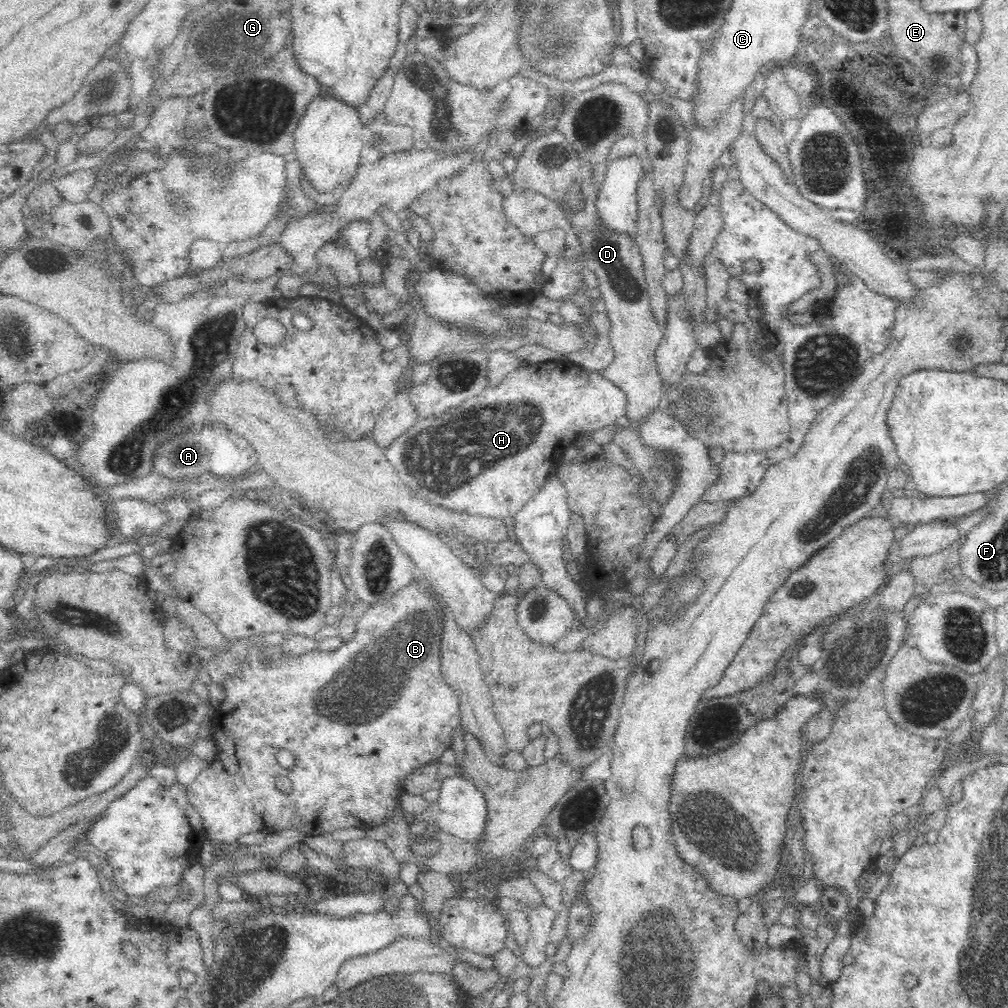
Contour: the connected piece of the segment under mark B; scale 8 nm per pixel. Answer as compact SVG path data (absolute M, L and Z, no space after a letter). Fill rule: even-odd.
M427 580L412 582L412 584L408 584L408 588L400 589L395 595L388 598L388 602L384 602L384 604L374 604L372 608L362 608L362 612L360 612L357 608L357 617L359 621L357 622L357 629L352 640L345 641L342 647L334 651L321 651L319 649L312 650L312 652L306 652L306 654L300 654L300 656L289 656L289 654L285 654L283 650L280 650L278 646L250 648L250 650L248 650L248 658L246 657L244 662L242 662L242 666L240 666L240 673L236 676L227 677L225 683L222 684L226 697L223 702L220 703L220 708L216 708L214 715L210 719L214 728L214 732L212 732L212 740L216 740L216 743L218 743L218 746L216 746L216 756L210 766L208 766L208 768L204 768L204 770L198 774L196 780L193 780L192 784L188 785L188 788L185 791L185 795L188 796L189 806L197 812L197 815L201 816L205 833L211 840L237 842L238 838L244 834L260 832L267 836L268 834L280 833L289 829L304 832L305 836L322 836L336 832L336 830L352 830L352 828L366 829L370 824L383 823L385 820L388 820L389 817L396 814L395 810L398 808L399 804L399 797L397 794L400 793L400 788L402 788L402 784L400 783L402 782L402 778L396 778L396 776L407 776L410 774L410 770L414 770L414 768L418 768L418 766L422 766L422 764L426 764L426 762L430 762L430 760L436 762L446 750L451 749L452 734L455 732L457 727L461 726L461 713L458 698L455 696L454 690L450 687L450 685L443 680L442 673L440 672L440 644L442 644L442 632L444 632L444 619L442 619L442 607L438 605L438 601L436 601L436 597L434 597L434 593L430 591L430 588L431 584ZM264 658L269 658L271 663L264 663ZM284 748L294 755L295 763L293 768L290 768L290 770L279 765L278 760L276 760L276 754L280 749ZM280 775L287 776L293 783L293 787L289 792L278 792L278 788L276 788L276 784L274 784L274 782L276 782L276 776Z

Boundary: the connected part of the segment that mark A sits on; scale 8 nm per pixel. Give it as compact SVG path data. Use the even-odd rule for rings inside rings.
M214 424L214 426L200 426L200 432L180 432L176 438L170 438L168 442L164 442L156 454L154 454L154 466L152 471L162 473L170 479L186 479L190 480L199 477L202 473L216 474L218 477L238 477L245 474L250 466L254 466L258 462L254 447L239 433L230 432L226 426Z

